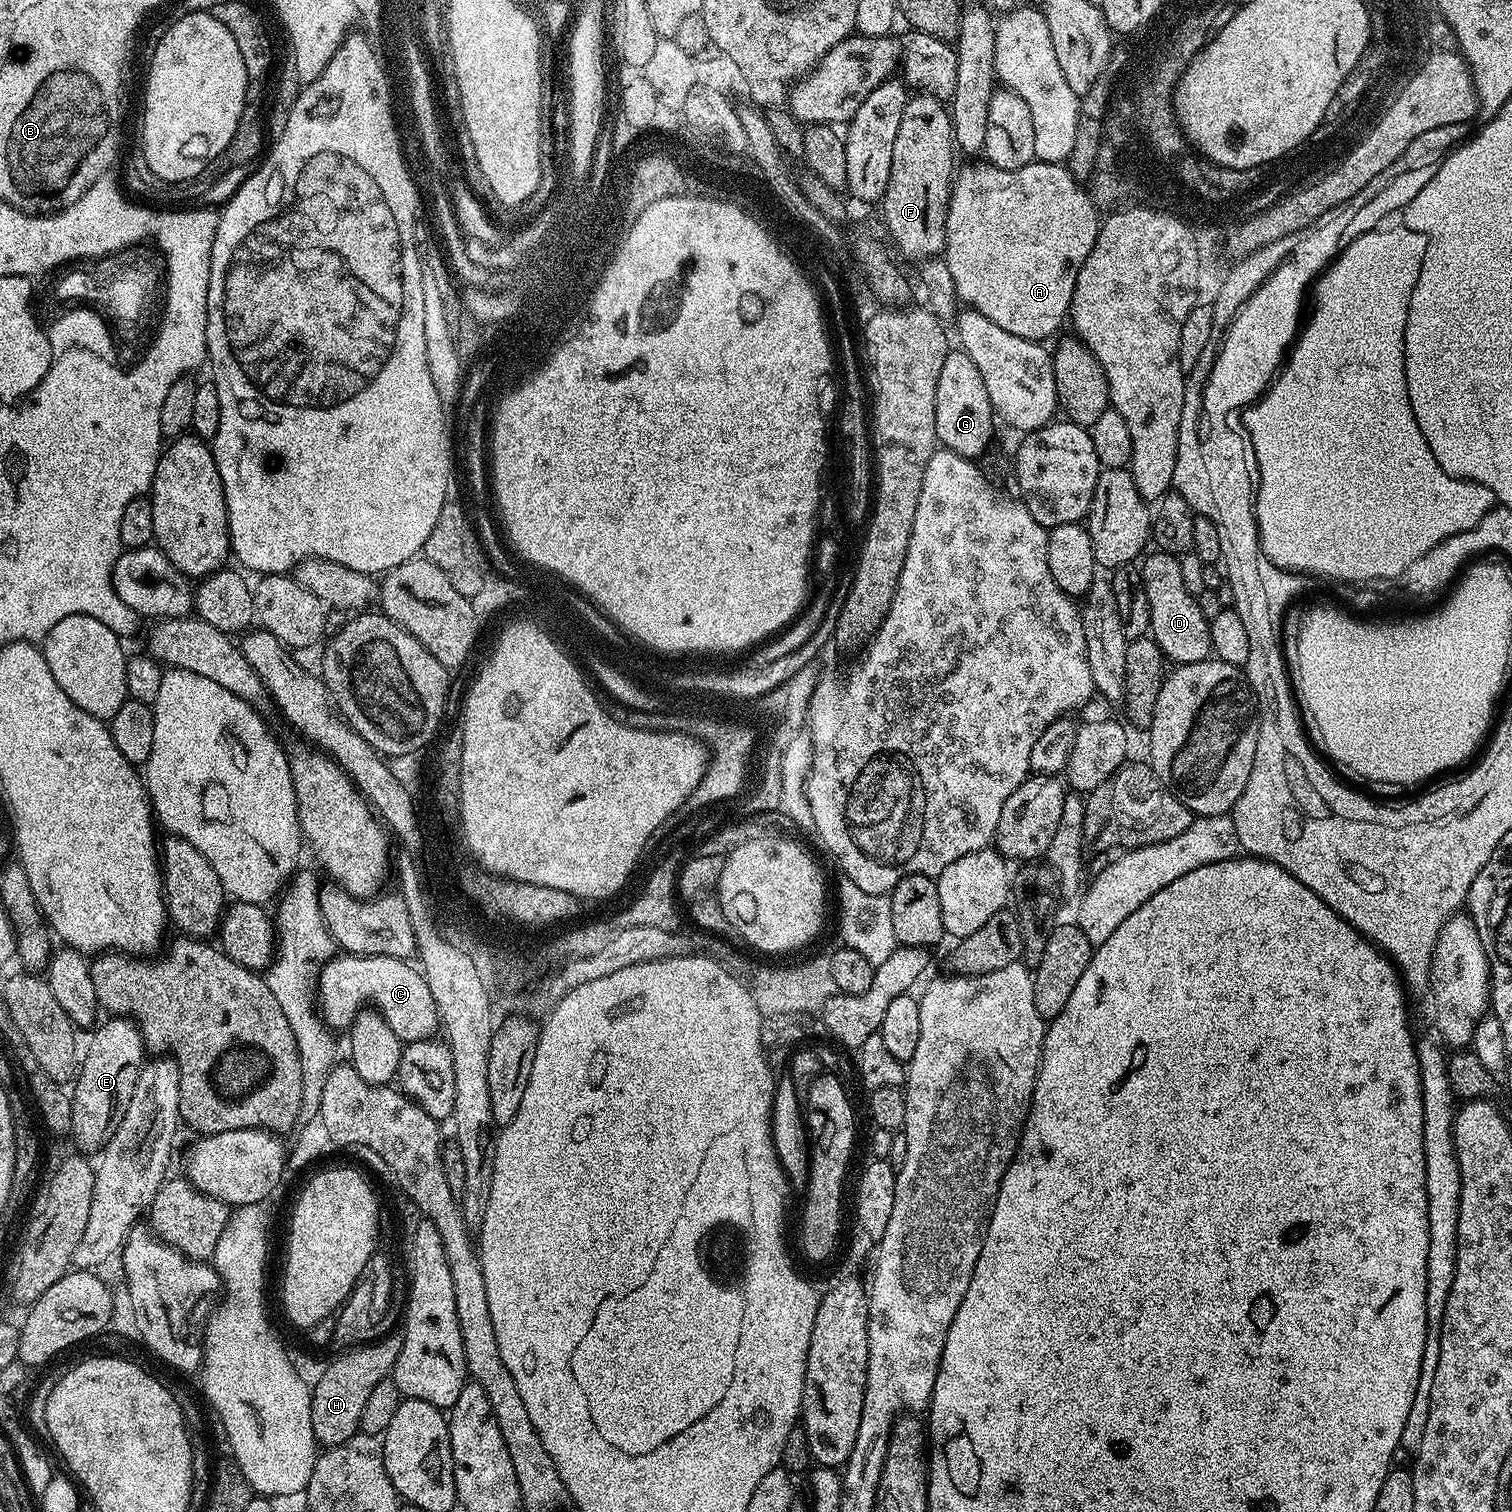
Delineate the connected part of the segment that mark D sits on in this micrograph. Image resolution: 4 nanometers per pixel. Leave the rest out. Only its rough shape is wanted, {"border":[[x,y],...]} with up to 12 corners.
{"border":[[1171,552],[1138,571],[1152,639],[1173,665],[1213,655],[1209,617]]}

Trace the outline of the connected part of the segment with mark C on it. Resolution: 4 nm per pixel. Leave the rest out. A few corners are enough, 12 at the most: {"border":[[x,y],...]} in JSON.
{"border":[[333,956],[318,1012],[351,1029],[374,1005],[401,1042],[438,1028],[424,973],[397,956]]}

